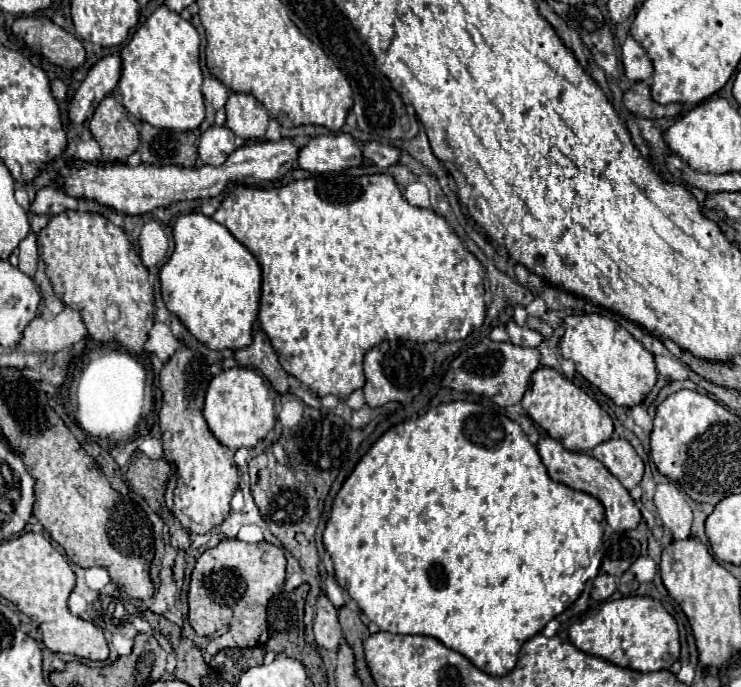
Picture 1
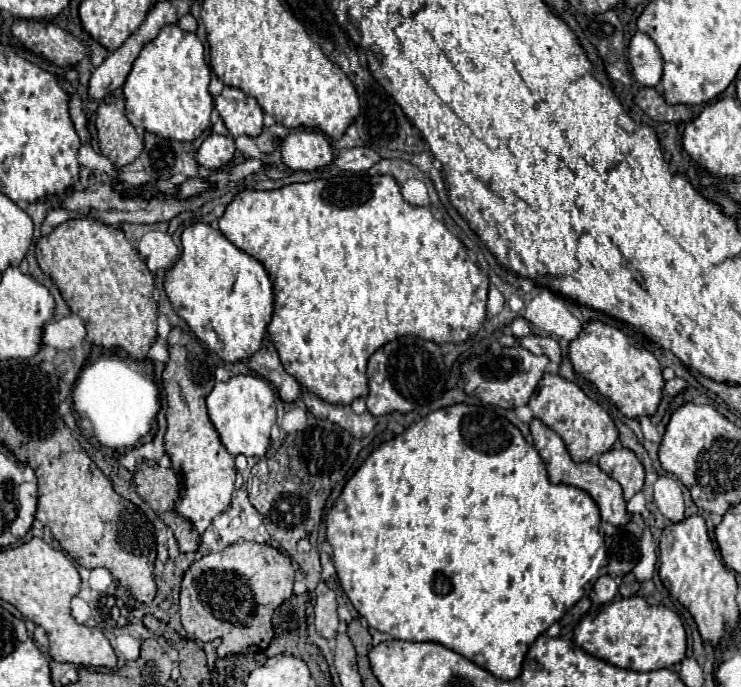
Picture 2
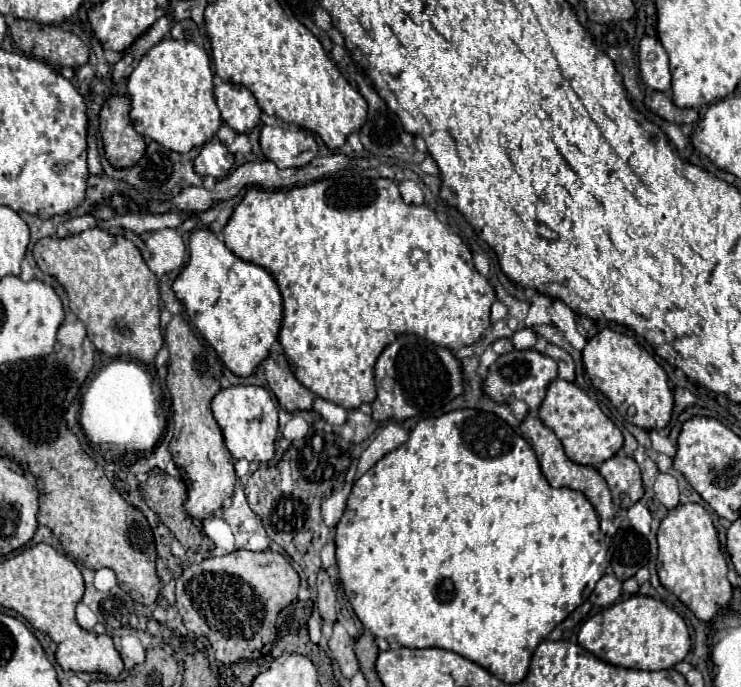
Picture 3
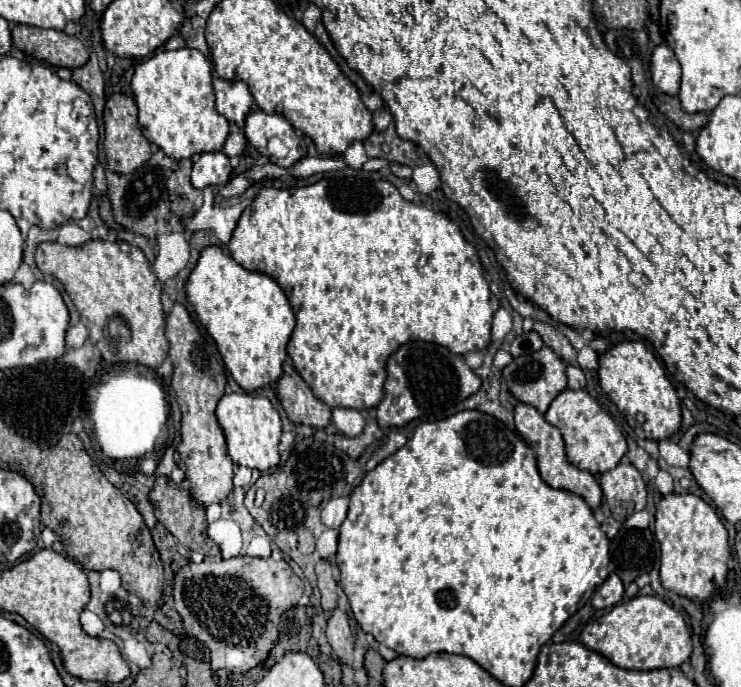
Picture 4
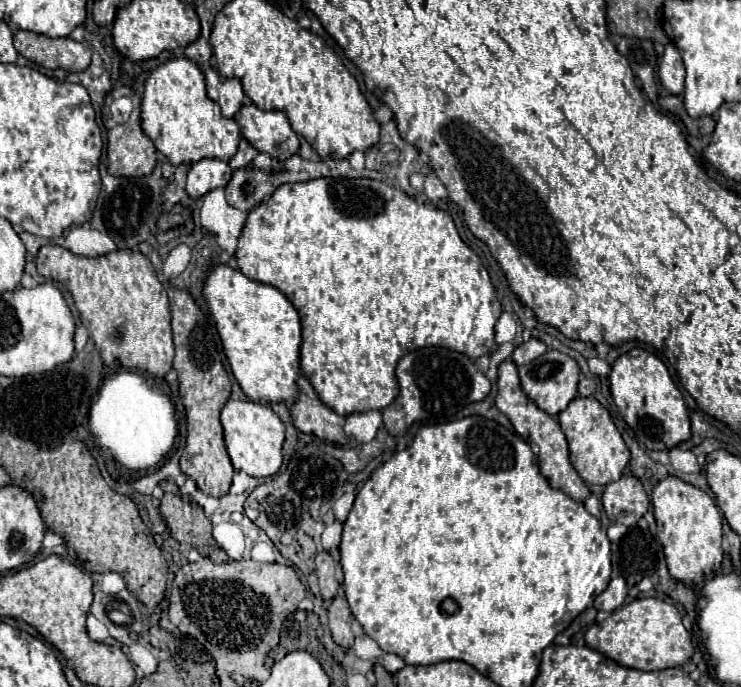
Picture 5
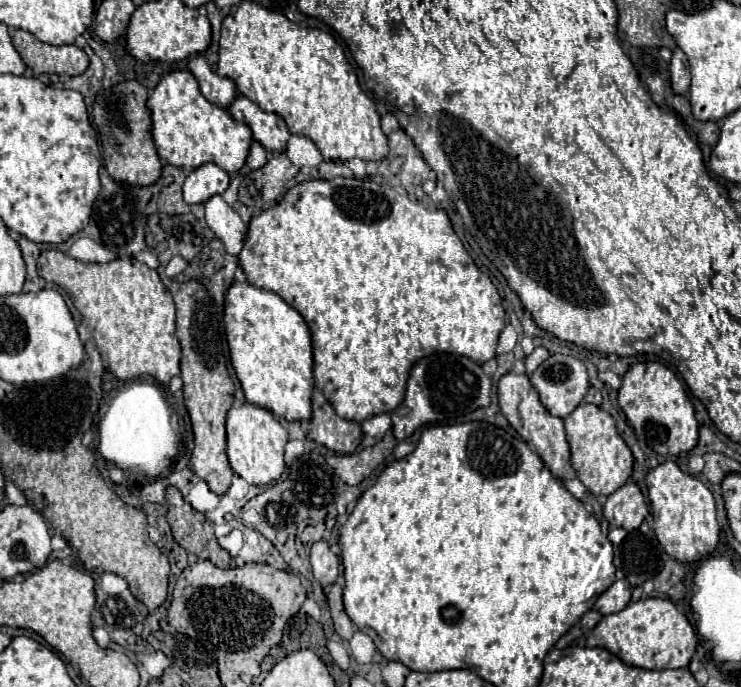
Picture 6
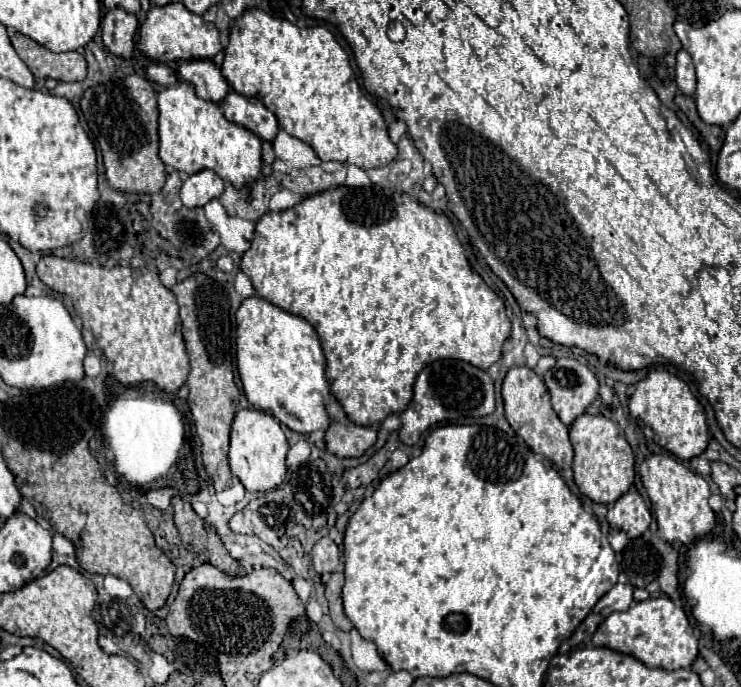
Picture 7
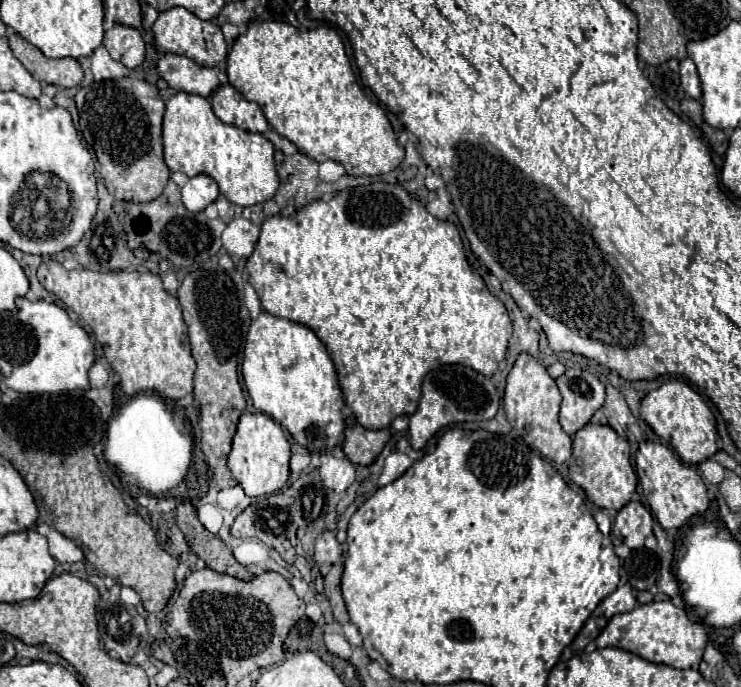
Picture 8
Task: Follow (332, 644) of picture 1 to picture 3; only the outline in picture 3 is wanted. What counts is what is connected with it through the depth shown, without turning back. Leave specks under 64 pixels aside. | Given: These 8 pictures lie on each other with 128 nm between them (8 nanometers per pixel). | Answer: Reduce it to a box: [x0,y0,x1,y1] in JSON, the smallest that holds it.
[316,568,336,624]

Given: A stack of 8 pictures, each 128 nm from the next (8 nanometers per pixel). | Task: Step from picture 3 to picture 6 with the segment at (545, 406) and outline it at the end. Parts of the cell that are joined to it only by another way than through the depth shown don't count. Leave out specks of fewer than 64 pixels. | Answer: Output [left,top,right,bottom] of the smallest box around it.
[566,404,634,496]

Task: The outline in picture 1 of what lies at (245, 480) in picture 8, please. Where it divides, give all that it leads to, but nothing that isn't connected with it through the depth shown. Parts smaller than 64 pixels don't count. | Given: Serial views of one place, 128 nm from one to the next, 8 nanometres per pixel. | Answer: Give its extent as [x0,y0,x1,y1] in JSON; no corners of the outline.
[204,368,274,452]

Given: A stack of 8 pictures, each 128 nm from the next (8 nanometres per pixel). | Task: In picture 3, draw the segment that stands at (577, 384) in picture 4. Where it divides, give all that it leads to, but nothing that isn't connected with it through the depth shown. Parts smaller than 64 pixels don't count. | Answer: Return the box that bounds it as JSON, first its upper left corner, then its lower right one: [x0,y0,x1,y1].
[544,344,576,382]

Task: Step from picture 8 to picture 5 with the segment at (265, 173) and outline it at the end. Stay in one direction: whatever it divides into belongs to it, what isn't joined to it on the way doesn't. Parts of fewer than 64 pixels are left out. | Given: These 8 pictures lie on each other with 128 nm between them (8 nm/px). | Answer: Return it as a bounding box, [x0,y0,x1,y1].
[142,58,242,166]

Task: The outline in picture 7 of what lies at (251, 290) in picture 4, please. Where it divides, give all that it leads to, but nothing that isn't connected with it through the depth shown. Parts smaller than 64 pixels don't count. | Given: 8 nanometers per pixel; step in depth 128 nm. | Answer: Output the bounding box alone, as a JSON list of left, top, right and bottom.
[236,298,330,436]

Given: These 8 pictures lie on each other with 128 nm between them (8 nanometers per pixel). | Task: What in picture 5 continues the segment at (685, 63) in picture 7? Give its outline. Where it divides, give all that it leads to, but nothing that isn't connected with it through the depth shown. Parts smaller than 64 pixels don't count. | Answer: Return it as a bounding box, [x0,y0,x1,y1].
[660,44,684,94]

